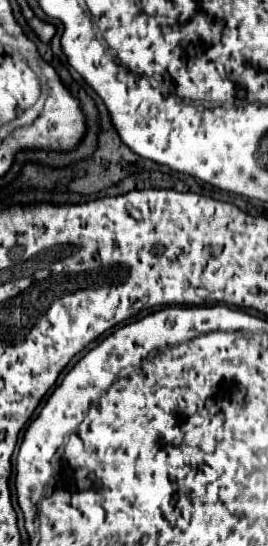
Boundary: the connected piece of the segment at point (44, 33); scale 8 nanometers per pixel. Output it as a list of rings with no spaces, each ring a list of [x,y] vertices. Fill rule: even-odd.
[[[39,18],[29,20],[29,28],[39,36],[41,42],[49,42],[53,38],[53,34],[55,34],[55,26],[51,26],[47,22],[41,22]]]

